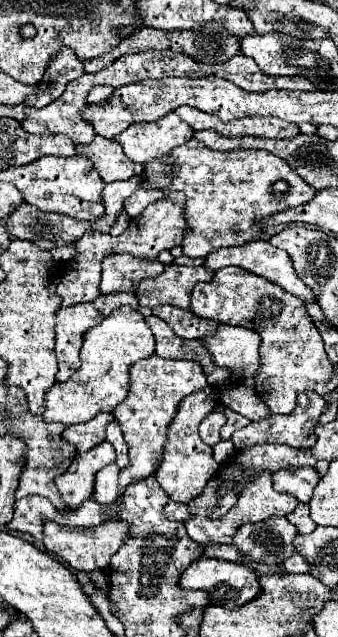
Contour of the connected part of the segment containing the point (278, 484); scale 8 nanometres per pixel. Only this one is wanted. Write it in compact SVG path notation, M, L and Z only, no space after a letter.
M298 467L298 469L280 469L272 475L274 489L278 493L290 493L298 501L308 503L314 487L318 485L320 475L314 467Z

